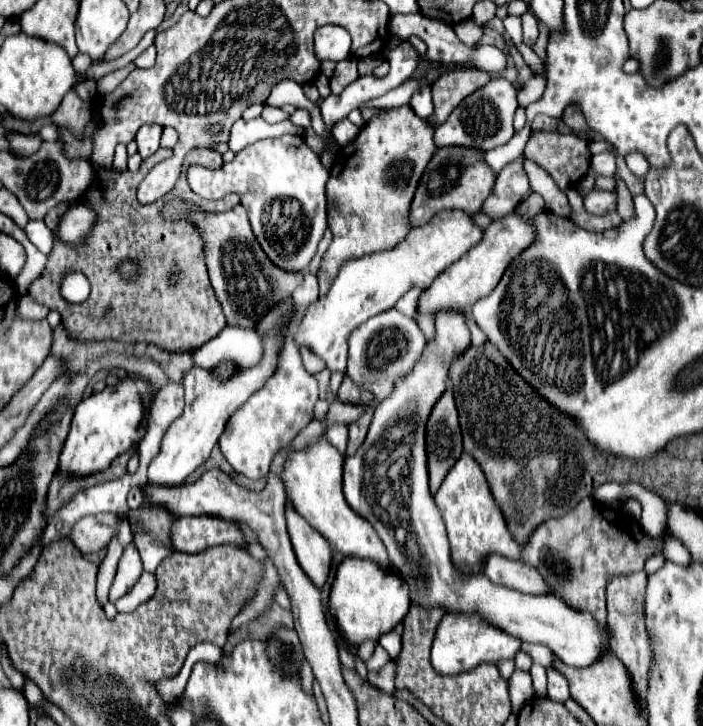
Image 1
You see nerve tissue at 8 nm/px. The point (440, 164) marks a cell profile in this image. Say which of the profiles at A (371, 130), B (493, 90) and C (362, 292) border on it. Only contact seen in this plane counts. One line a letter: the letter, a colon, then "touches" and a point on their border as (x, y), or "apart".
A: touches (416, 189)
B: touches (460, 146)
C: touches (439, 213)

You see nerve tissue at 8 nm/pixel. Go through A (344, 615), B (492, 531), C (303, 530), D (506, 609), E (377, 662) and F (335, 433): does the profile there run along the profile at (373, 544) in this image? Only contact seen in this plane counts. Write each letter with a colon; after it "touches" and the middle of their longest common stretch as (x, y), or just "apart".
A: touches (370, 560)
B: apart
C: touches (310, 524)
D: touches (361, 516)
E: apart
F: touches (333, 446)

